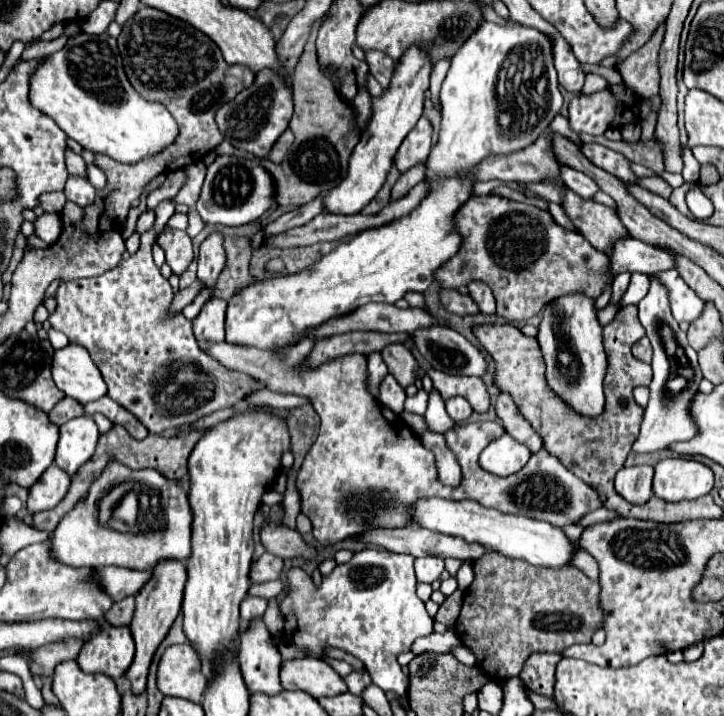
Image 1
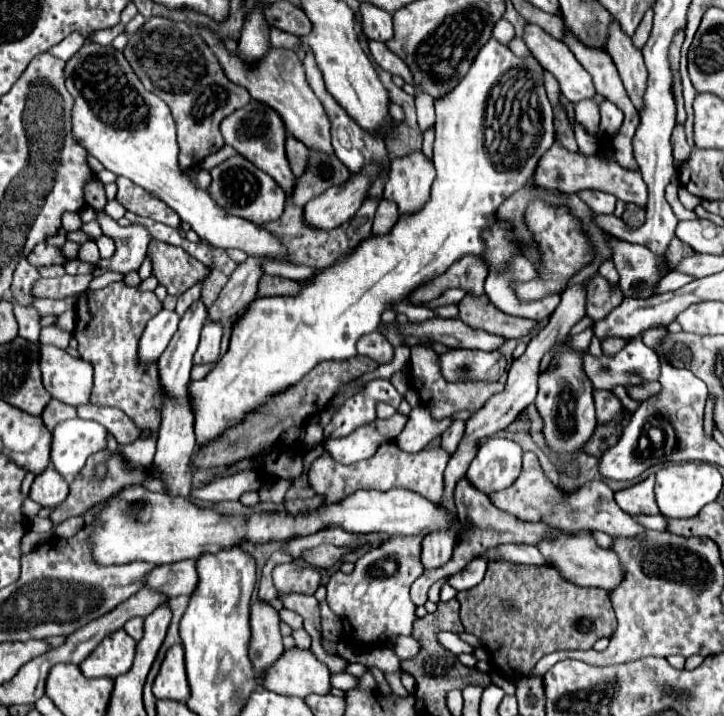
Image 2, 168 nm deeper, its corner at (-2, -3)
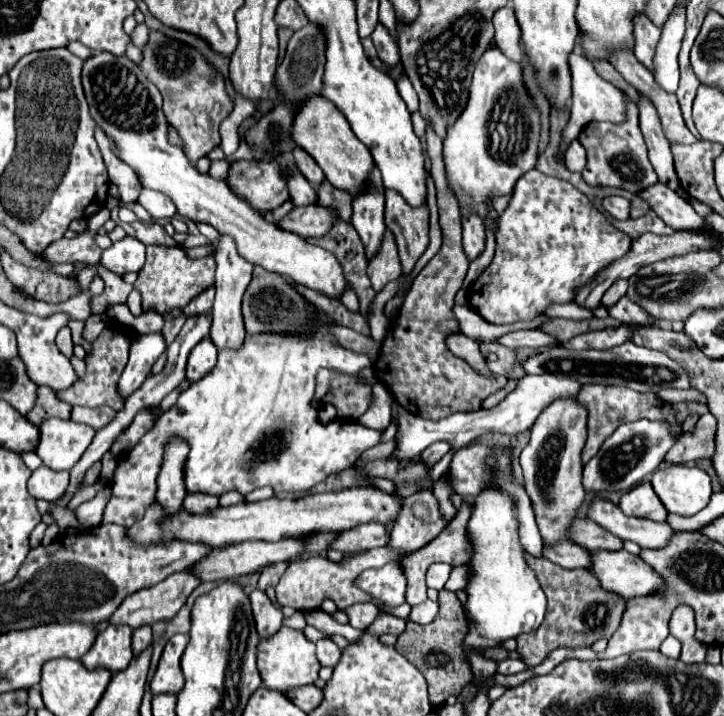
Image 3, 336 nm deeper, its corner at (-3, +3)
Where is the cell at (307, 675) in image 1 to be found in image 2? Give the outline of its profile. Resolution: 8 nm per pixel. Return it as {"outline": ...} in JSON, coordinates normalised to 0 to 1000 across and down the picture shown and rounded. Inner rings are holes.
{"outline":[[[394,906],[385,923],[363,940],[363,959],[383,971],[421,976],[430,968],[452,971],[457,965],[454,934],[438,923],[430,906]]]}

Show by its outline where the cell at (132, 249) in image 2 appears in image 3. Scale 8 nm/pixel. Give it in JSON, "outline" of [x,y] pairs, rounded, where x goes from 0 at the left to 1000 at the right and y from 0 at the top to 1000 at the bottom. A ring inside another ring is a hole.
{"outline":[[[174,328],[171,334],[155,339],[149,348],[141,351],[138,367],[163,384],[171,384],[180,378],[193,378],[193,373],[199,370],[199,356],[202,342],[188,331]]]}

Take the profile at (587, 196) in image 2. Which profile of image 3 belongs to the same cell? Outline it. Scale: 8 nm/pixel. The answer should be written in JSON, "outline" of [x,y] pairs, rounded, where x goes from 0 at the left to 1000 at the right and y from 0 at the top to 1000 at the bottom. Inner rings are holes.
{"outline":[[[856,272],[834,275],[834,278],[831,278],[831,289],[834,289],[848,306],[867,306],[870,281],[862,278],[862,275],[856,275]]]}

